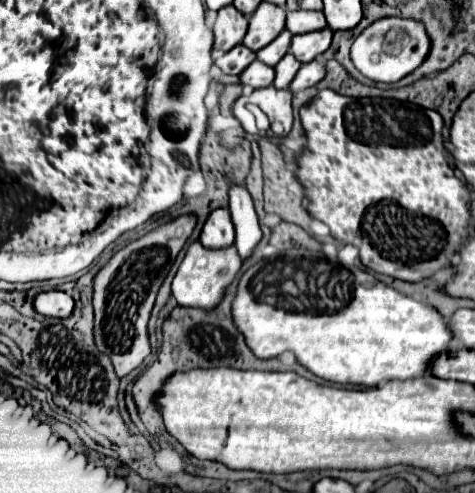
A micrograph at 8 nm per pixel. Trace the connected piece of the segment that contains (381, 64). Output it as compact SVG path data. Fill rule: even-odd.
M383 17L371 23L361 31L351 47L351 61L353 65L371 81L379 83L395 83L407 73L411 73L429 53L429 37L425 35L425 27L419 21L399 19L399 17ZM391 31L391 53L385 51L385 37Z

